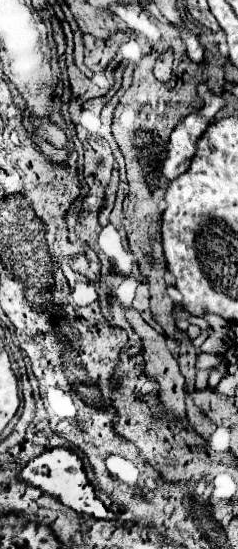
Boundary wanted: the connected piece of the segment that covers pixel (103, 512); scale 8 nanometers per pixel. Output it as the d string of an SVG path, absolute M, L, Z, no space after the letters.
M53 448L45 454L41 454L39 458L31 460L23 472L21 472L21 480L25 480L27 484L37 484L37 488L41 488L43 492L49 492L51 496L57 496L65 506L73 508L75 512L93 516L93 518L101 518L101 520L113 520L115 514L95 496L93 484L87 480L85 476L85 468L83 468L83 460L79 454L71 452L69 448Z

